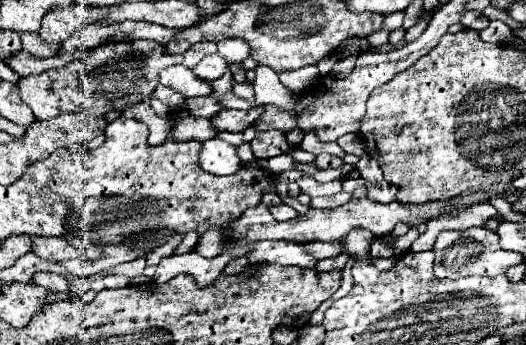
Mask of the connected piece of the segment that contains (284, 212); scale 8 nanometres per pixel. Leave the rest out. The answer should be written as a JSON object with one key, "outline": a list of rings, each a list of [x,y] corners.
{"outline":[[[279,204],[279,206],[271,206],[269,208],[275,220],[293,220],[297,216],[297,210],[291,208],[289,204]]]}

